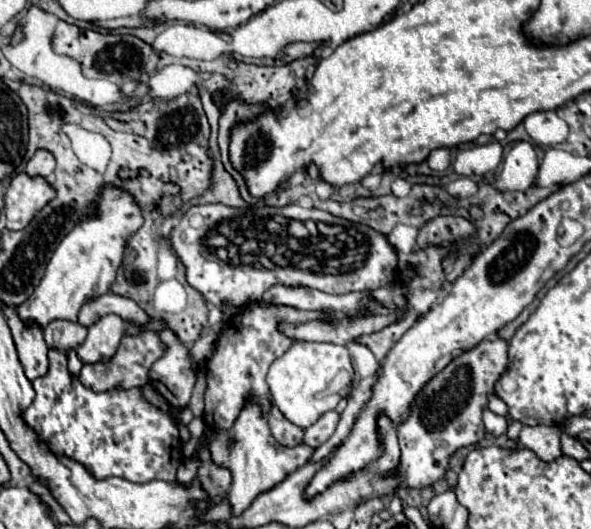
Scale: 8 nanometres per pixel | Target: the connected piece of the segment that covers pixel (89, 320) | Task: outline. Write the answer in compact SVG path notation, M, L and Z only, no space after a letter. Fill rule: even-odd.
M105 293L105 297L99 297L97 301L89 301L85 309L79 313L79 325L91 327L97 323L101 317L115 313L123 321L129 323L127 335L139 335L147 329L147 325L153 321L135 301L129 301L127 297L117 297L115 293Z

